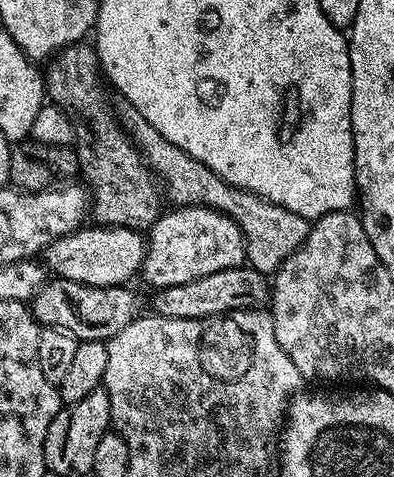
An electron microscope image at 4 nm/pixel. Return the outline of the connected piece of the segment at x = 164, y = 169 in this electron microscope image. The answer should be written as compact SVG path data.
M115 98L114 112L133 145L147 161L148 168L158 178L167 200L168 197L172 200L173 206L201 205L224 213L230 219L234 219L234 223L238 223L244 236L246 261L252 268L265 275L275 274L276 270L282 267L284 260L294 255L298 247L302 247L310 228L309 218L294 215L294 211L286 211L286 207L278 207L278 203L270 203L257 193L226 183L226 179L214 175L214 171L210 171L206 163L198 163L198 159L186 155L182 147L174 147L170 139L162 139L162 135L158 135L158 131L154 131L154 127L150 127L150 123L146 123L142 115L138 115L136 108L126 98Z

